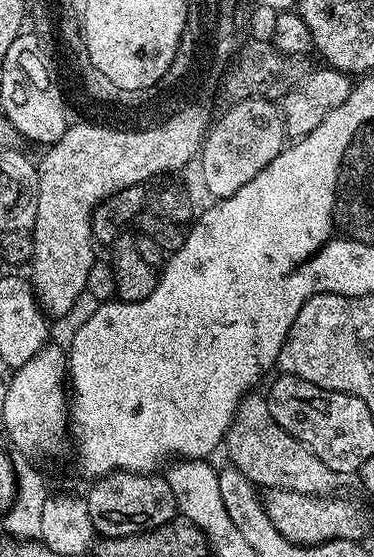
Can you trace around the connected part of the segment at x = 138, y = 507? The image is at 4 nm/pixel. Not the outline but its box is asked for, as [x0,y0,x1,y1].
[85,469,178,538]

